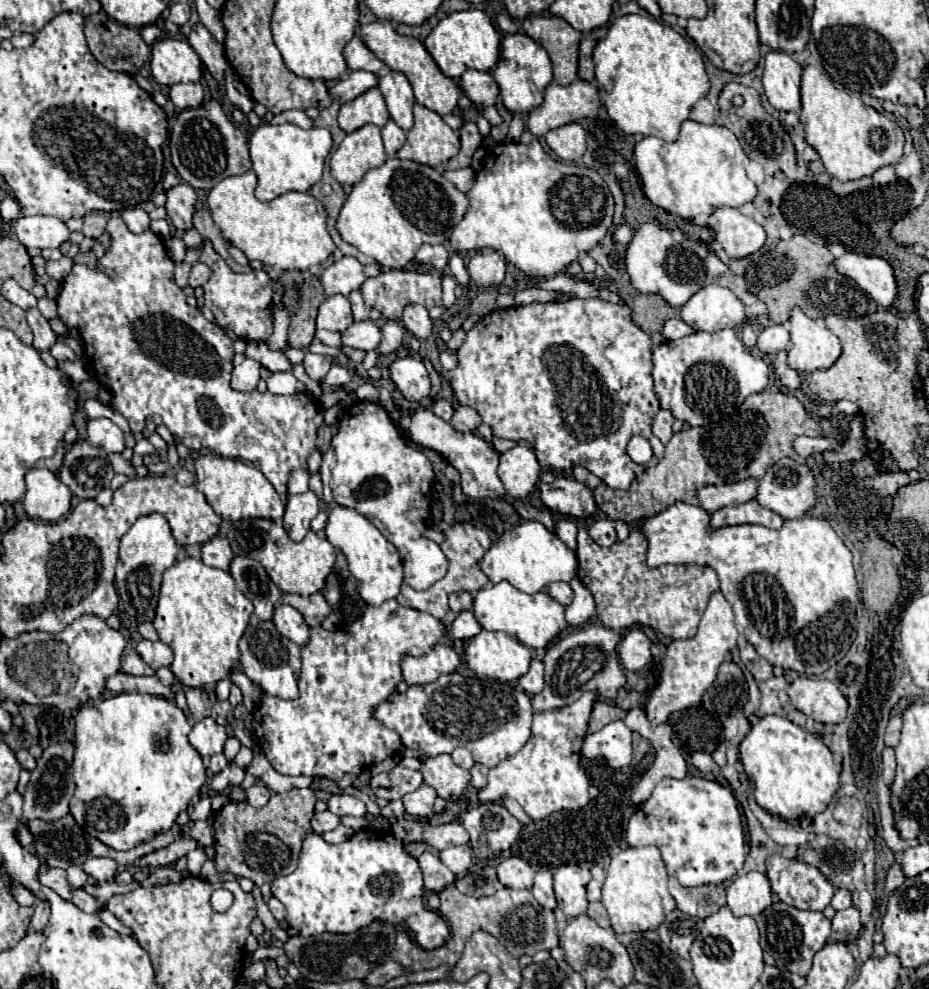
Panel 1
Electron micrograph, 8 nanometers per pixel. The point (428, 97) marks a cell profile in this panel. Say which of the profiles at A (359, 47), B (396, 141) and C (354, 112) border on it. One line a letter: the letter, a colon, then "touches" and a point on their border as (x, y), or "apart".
A: touches (371, 50)
B: apart
C: apart

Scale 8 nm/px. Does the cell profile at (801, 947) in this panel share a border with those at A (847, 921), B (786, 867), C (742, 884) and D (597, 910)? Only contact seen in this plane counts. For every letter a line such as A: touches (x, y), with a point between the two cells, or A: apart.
A: touches (830, 930)
B: touches (799, 908)
C: touches (765, 909)
D: apart

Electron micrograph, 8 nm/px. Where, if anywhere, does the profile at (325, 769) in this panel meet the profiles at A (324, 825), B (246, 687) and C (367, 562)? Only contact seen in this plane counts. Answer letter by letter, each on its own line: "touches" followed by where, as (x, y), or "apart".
A: apart
B: touches (258, 702)
C: touches (381, 603)

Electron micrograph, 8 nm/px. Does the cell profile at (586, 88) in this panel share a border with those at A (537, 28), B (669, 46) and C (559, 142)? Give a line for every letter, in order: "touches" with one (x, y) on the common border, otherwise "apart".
A: touches (566, 84)
B: touches (599, 94)
C: touches (560, 126)

